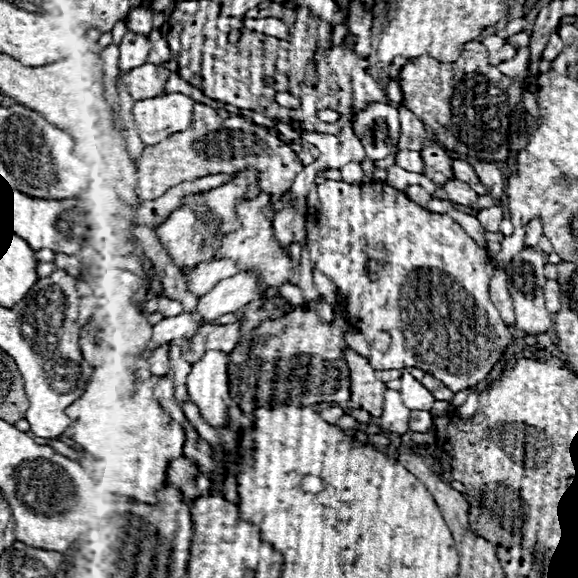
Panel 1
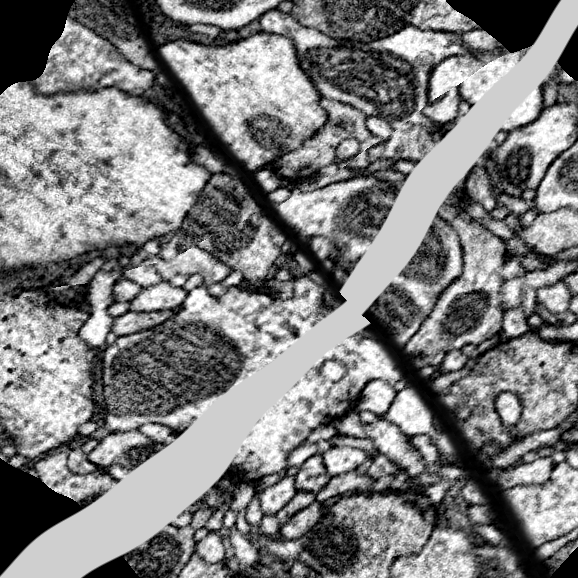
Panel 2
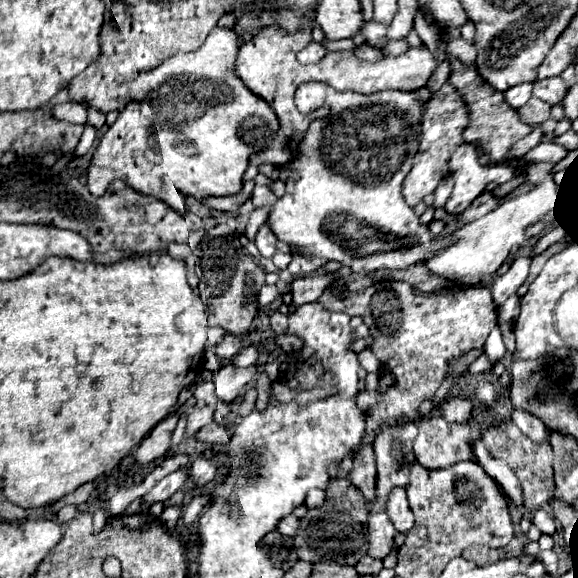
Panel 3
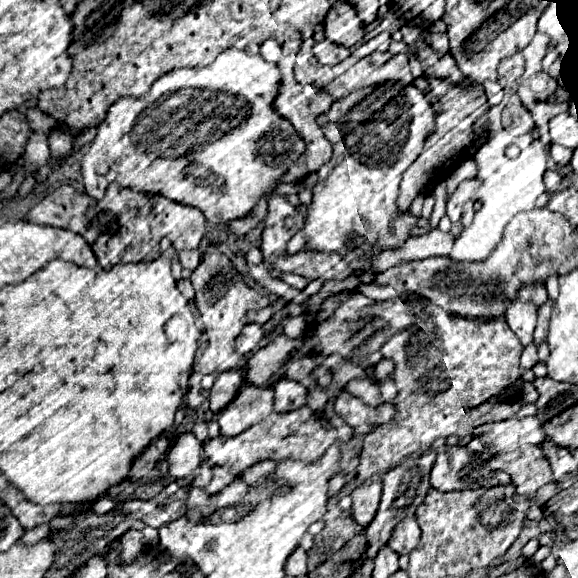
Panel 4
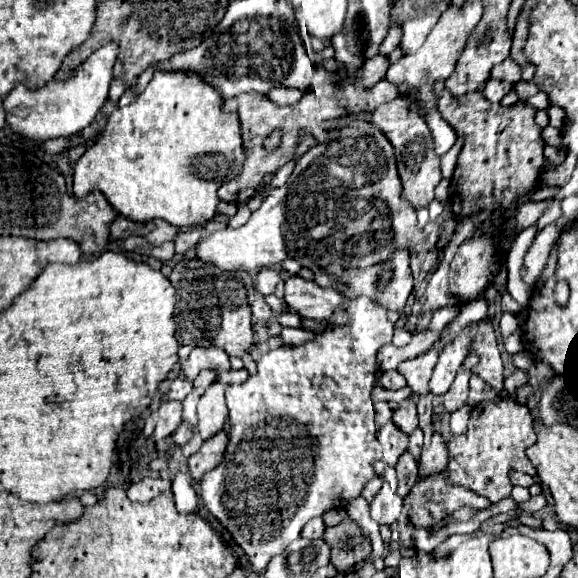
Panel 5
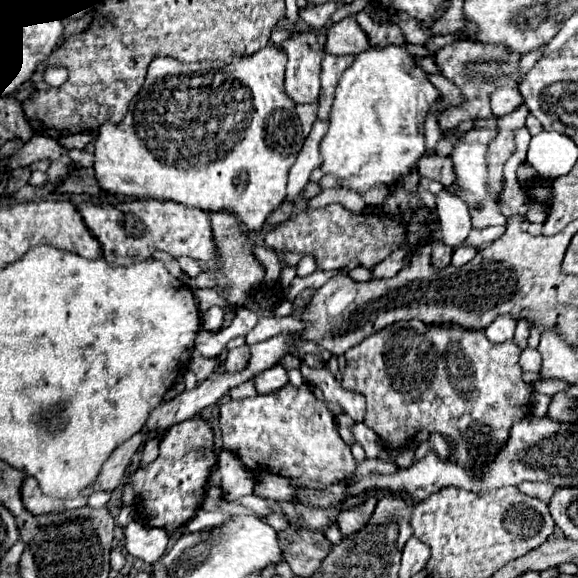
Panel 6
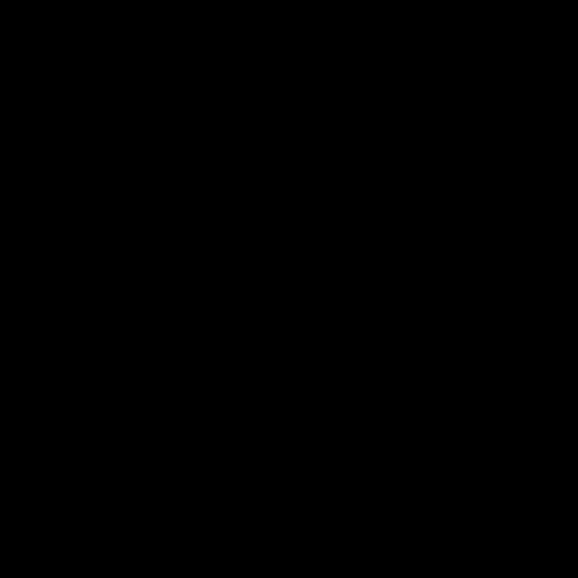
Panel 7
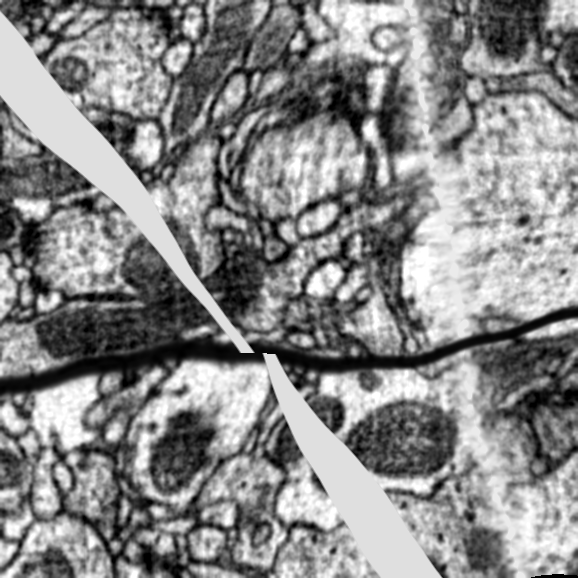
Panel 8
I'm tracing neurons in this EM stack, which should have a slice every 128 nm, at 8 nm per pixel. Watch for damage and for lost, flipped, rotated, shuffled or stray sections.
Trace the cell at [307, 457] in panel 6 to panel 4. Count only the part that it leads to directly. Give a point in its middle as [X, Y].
[299, 435]

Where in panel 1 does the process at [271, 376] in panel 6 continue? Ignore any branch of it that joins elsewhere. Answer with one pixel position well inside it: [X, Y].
[415, 395]

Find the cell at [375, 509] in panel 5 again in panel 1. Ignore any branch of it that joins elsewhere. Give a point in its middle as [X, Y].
[458, 191]

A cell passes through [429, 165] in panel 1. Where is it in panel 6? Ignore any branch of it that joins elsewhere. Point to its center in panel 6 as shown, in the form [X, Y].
[350, 522]

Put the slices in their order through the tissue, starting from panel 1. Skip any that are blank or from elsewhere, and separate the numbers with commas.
1, 2, 5, 3, 4, 8, 6

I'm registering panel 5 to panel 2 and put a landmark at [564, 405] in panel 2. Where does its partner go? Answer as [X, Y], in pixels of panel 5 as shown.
[543, 164]

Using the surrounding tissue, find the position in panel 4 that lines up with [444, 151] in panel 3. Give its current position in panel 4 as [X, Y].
[434, 150]

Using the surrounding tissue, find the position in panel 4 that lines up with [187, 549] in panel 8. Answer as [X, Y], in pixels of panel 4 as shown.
[374, 27]

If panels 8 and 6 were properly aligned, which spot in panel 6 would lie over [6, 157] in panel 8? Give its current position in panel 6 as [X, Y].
[545, 477]

